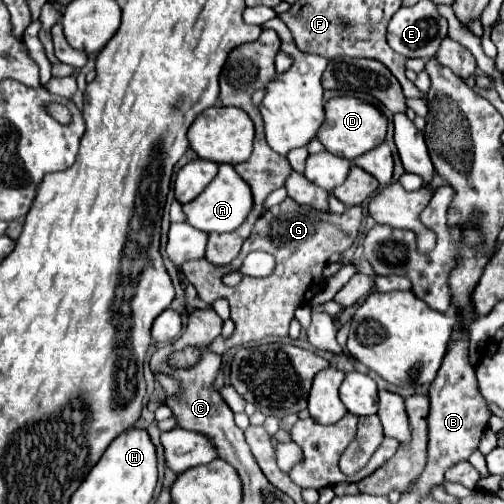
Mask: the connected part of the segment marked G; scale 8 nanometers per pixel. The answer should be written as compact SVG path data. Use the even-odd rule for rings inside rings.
M286 197L280 205L274 205L270 211L266 211L256 223L250 233L250 237L244 241L238 259L234 259L230 265L212 265L206 257L196 261L186 261L182 265L182 273L191 283L198 297L212 303L214 299L228 299L232 309L232 321L234 331L226 339L222 337L222 343L210 343L208 351L214 351L218 355L224 355L232 347L246 347L246 343L258 341L262 337L286 337L288 325L294 317L294 311L312 301L316 293L320 293L326 285L324 279L324 267L332 253L342 253L342 249L348 249L360 229L362 219L362 207L348 207L342 215L330 213L330 211L316 211L312 207L304 207L296 203L294 199ZM250 251L266 251L276 259L276 267L268 277L244 277L236 287L226 287L222 283L222 275L228 271L234 271L242 265L242 259Z

